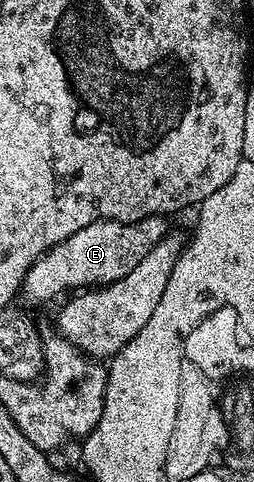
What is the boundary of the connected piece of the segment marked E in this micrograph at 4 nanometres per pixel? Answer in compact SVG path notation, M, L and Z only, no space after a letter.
M155 216L143 218L140 222L93 222L88 228L80 228L80 232L68 236L68 240L35 257L22 282L21 297L30 302L50 302L57 294L65 295L120 281L136 268L136 264L140 264L142 257L161 238L166 237L168 227L162 222L165 221Z

